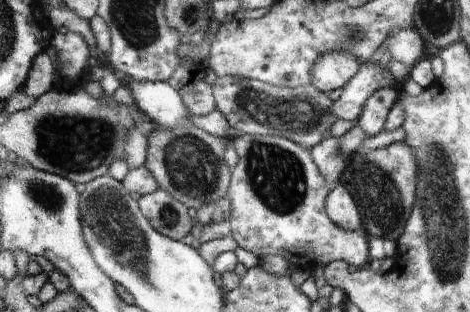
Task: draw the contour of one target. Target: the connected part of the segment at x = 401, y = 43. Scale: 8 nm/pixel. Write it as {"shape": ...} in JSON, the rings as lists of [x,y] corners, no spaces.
{"shape":[[[412,27],[391,33],[382,44],[385,47],[386,58],[406,66],[415,66],[420,61],[421,56],[426,51],[426,43],[421,39],[421,35]]]}

